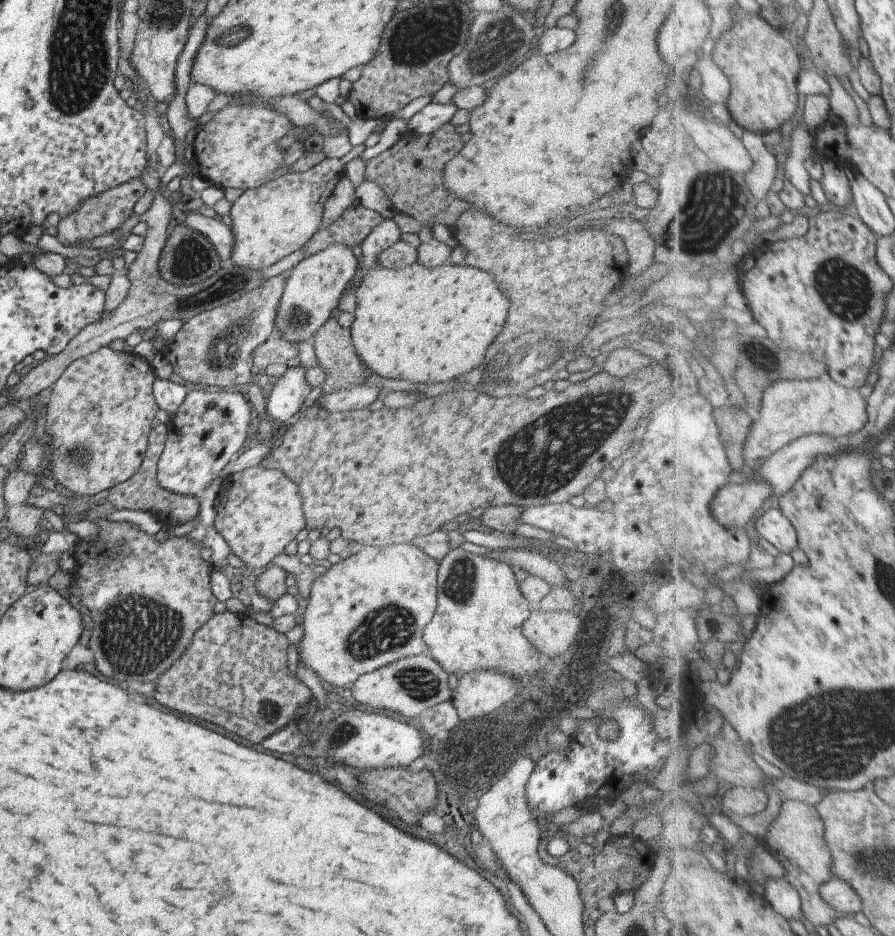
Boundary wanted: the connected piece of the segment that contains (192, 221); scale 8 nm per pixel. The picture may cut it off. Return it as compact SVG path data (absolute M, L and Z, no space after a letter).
M190 205L185 207L183 212L185 213L185 220L183 224L185 224L185 226L189 227L190 229L193 229L195 232L205 236L205 238L207 238L207 240L214 246L214 249L216 250L217 256L220 258L220 260L229 258L233 244L233 233L230 231L230 228L220 221L215 220L215 218L204 216L203 214L197 212L196 205L195 211L194 205Z

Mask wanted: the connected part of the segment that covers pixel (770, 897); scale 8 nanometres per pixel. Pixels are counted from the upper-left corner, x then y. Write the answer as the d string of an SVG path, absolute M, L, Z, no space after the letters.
M786 878L770 880L765 886L765 898L787 920L805 920L801 895Z

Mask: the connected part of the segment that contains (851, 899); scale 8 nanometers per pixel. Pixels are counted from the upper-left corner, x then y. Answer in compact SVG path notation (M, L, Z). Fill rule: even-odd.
M833 877L822 887L823 898L835 907L839 914L853 915L863 910L861 895L844 878Z

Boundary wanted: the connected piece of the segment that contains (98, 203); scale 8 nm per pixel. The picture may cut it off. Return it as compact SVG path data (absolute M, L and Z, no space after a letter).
M140 175L119 183L117 186L109 187L107 190L95 192L94 195L81 200L64 218L61 217L58 220L54 237L63 246L79 246L79 242L87 242L101 234L118 231L121 224L133 213L133 204L143 196L145 191L146 186Z

